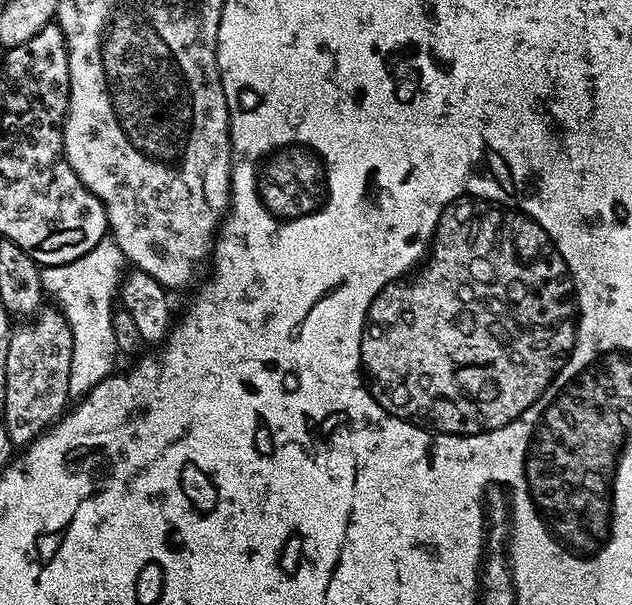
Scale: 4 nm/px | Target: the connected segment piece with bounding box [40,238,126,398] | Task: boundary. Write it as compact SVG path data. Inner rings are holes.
M111 238L100 240L94 250L82 254L82 258L74 258L74 262L53 268L41 267L40 277L45 293L52 295L53 292L56 295L55 303L66 318L72 335L69 397L85 396L94 386L98 386L98 382L113 375L117 367L118 353L114 342L112 313L125 271L126 261L122 250Z

